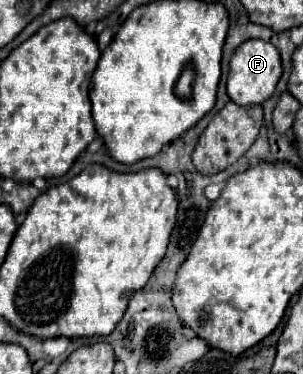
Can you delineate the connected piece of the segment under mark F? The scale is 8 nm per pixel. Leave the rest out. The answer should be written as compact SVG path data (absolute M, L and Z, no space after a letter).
M253 39L253 41L245 41L237 47L237 51L233 53L231 61L229 61L229 77L227 77L227 95L233 103L245 107L245 105L261 105L263 101L267 101L273 91L275 85L281 77L281 57L279 51L271 45L265 43L261 39Z

